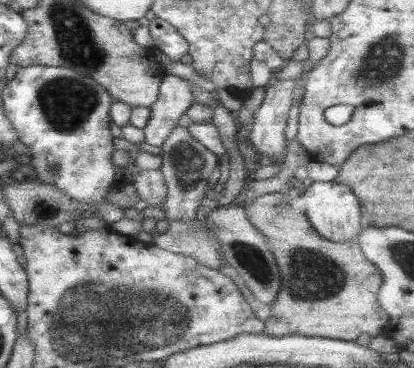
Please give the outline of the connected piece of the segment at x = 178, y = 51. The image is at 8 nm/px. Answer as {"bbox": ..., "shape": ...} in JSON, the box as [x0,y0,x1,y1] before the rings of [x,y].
{"bbox":[148,18,188,62],"shape":[[[153,18],[148,25],[154,45],[163,52],[171,62],[179,62],[188,54],[188,42],[166,20]]]}

